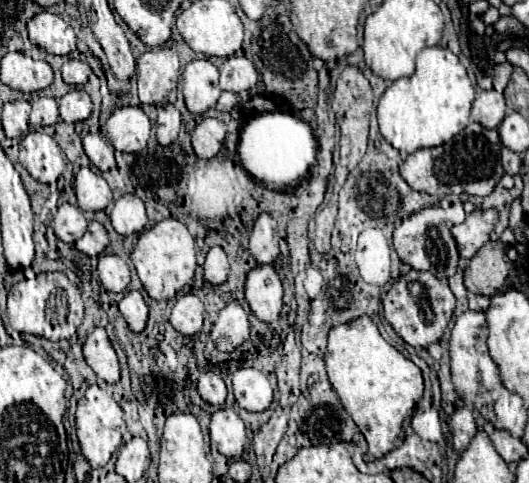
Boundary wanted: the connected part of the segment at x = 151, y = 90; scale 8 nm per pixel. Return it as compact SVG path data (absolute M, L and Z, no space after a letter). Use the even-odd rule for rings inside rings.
M170 48L146 50L136 60L138 76L138 96L142 104L162 102L172 88L176 88L180 78L178 54Z

